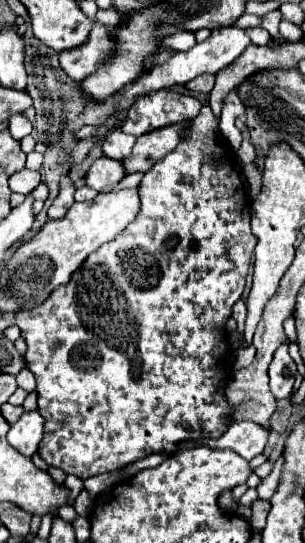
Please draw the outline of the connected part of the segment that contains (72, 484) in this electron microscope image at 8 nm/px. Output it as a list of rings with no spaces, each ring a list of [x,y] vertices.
[[[66,476],[64,486],[70,490],[70,494],[68,494],[68,504],[74,506],[74,498],[76,498],[76,494],[82,490],[82,480],[80,480],[80,478],[74,478],[74,476]]]

